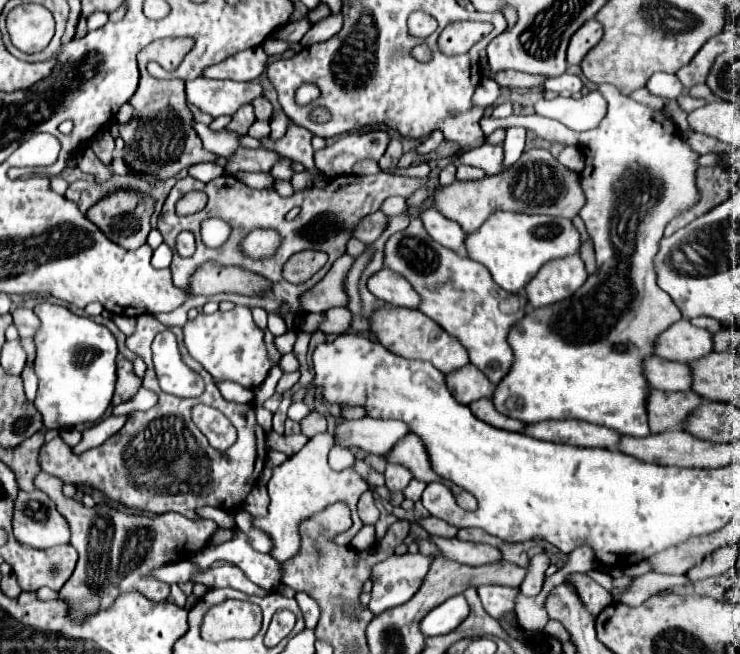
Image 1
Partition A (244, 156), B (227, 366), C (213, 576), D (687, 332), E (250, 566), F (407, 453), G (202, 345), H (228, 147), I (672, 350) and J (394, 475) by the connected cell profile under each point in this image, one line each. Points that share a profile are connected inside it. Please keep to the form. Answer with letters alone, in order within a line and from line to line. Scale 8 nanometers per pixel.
A
B G
C
D I
E
F
H
J

